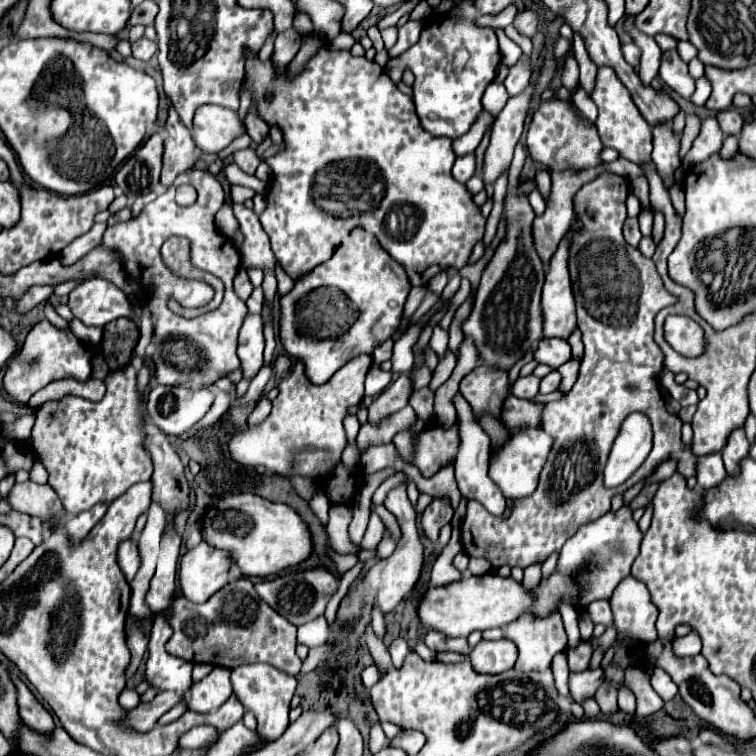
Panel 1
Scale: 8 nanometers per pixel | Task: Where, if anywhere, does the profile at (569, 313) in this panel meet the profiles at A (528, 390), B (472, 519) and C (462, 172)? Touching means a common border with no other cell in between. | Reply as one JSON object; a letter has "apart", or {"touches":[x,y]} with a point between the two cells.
{"A":"apart","B":{"touches":[569,279]},"C":"apart"}

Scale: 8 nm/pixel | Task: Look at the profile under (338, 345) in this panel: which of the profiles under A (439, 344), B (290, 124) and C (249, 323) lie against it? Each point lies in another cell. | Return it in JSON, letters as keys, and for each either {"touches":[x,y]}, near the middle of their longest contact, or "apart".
{"A":"apart","B":{"touches":[377,243]},"C":"apart"}

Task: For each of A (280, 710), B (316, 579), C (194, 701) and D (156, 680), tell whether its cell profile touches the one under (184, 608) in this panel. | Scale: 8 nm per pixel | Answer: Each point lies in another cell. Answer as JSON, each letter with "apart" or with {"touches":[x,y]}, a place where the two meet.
{"A":{"touches":[269,665]},"B":{"touches":[272,607]},"C":{"touches":[223,667]},"D":{"touches":[167,641]}}

